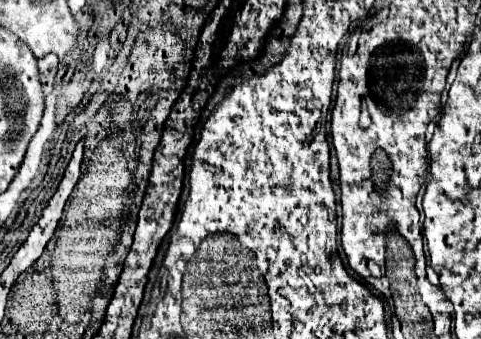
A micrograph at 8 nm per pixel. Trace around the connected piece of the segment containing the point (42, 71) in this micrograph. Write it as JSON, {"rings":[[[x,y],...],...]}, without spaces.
{"rings":[[[50,53],[37,61],[40,82],[42,84],[42,91],[44,91],[44,95],[51,93],[54,88],[54,78],[57,74],[58,63],[59,59],[53,53]]]}

